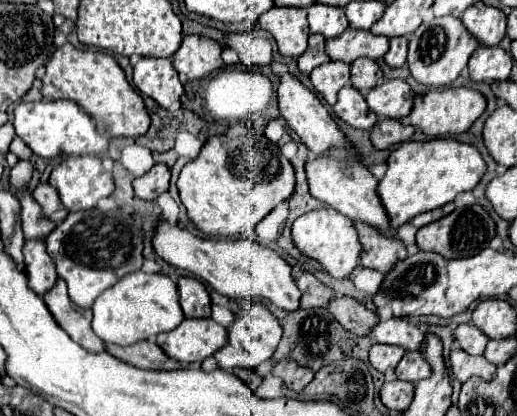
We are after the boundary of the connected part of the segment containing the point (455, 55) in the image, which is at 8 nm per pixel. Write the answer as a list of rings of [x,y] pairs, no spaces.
[[[440,17],[440,19],[424,21],[410,37],[410,47],[408,47],[410,73],[422,85],[446,87],[468,65],[468,59],[476,51],[476,47],[478,47],[476,39],[470,37],[470,33],[464,29],[460,19],[456,19],[456,17]]]

